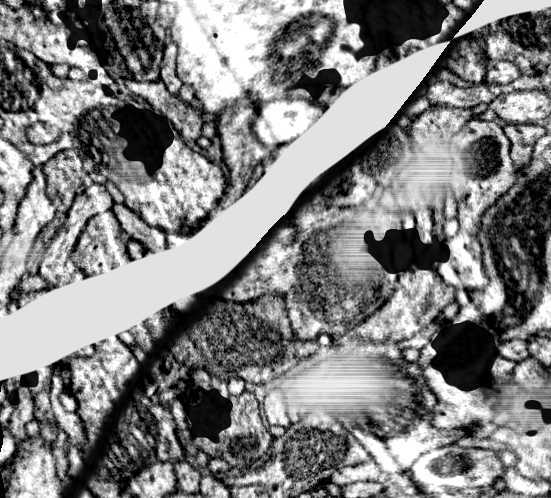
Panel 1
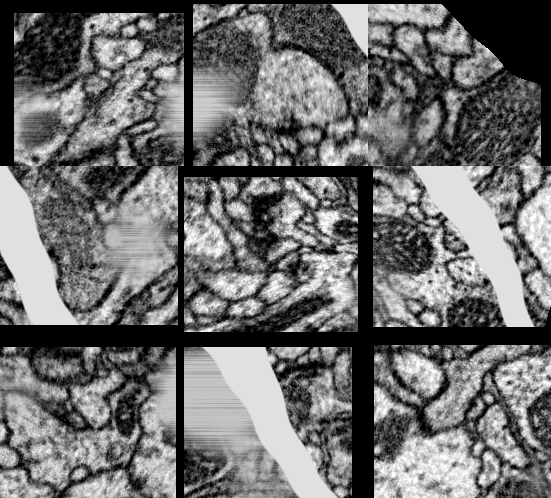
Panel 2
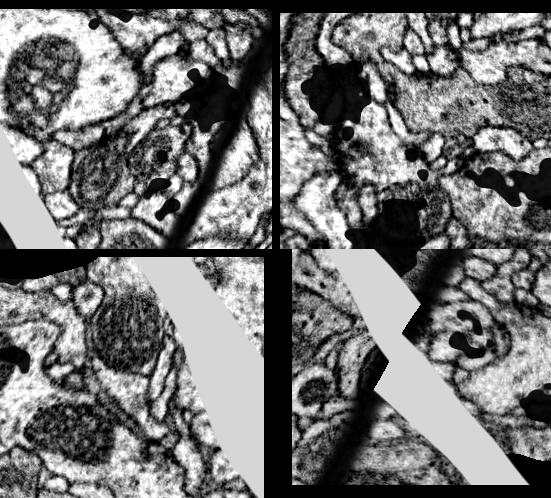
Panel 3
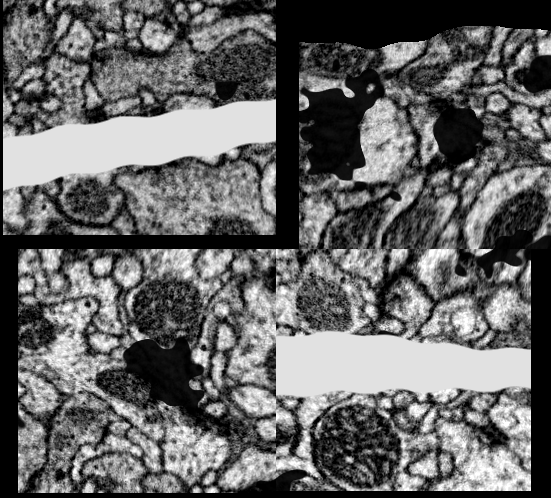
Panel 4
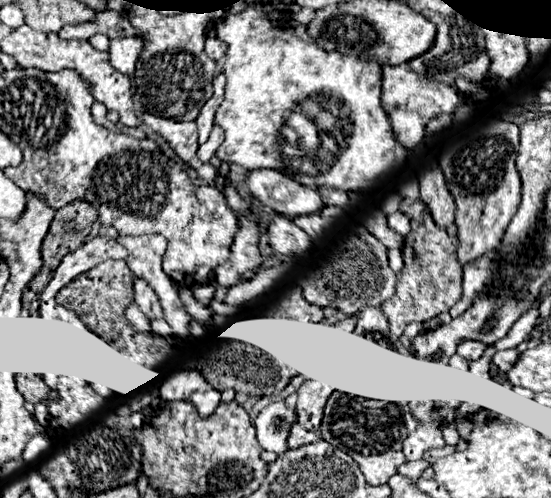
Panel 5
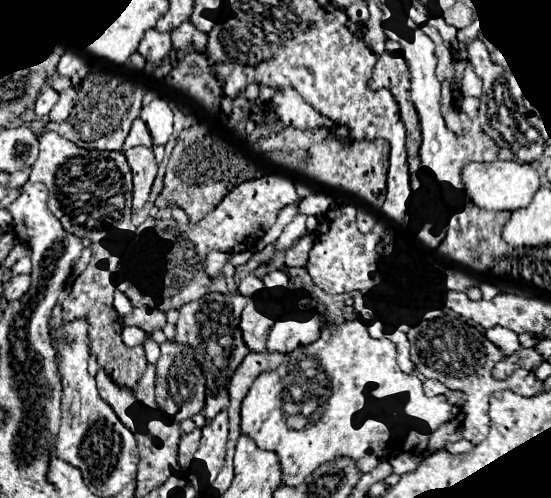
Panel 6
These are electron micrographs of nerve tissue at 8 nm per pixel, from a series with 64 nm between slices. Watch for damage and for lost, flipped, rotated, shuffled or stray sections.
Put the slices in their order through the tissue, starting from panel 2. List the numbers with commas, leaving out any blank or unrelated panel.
2, 1, 6, 5, 3, 4

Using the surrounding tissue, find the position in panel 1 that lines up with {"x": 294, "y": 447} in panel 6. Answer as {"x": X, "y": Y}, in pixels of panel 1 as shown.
{"x": 336, "y": 4}

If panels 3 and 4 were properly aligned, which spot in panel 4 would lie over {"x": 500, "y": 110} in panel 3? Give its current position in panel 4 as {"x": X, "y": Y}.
{"x": 203, "y": 81}

